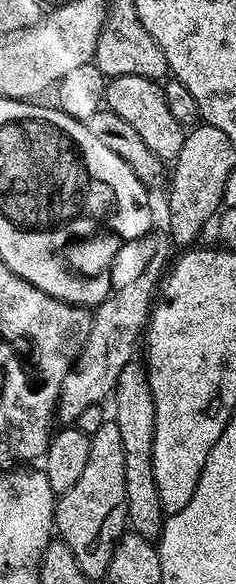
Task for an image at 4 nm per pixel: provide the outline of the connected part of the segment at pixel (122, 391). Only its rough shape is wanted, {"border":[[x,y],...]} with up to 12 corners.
{"border":[[131,361],[114,392],[126,457],[127,526],[159,540],[156,414],[148,368]]}

